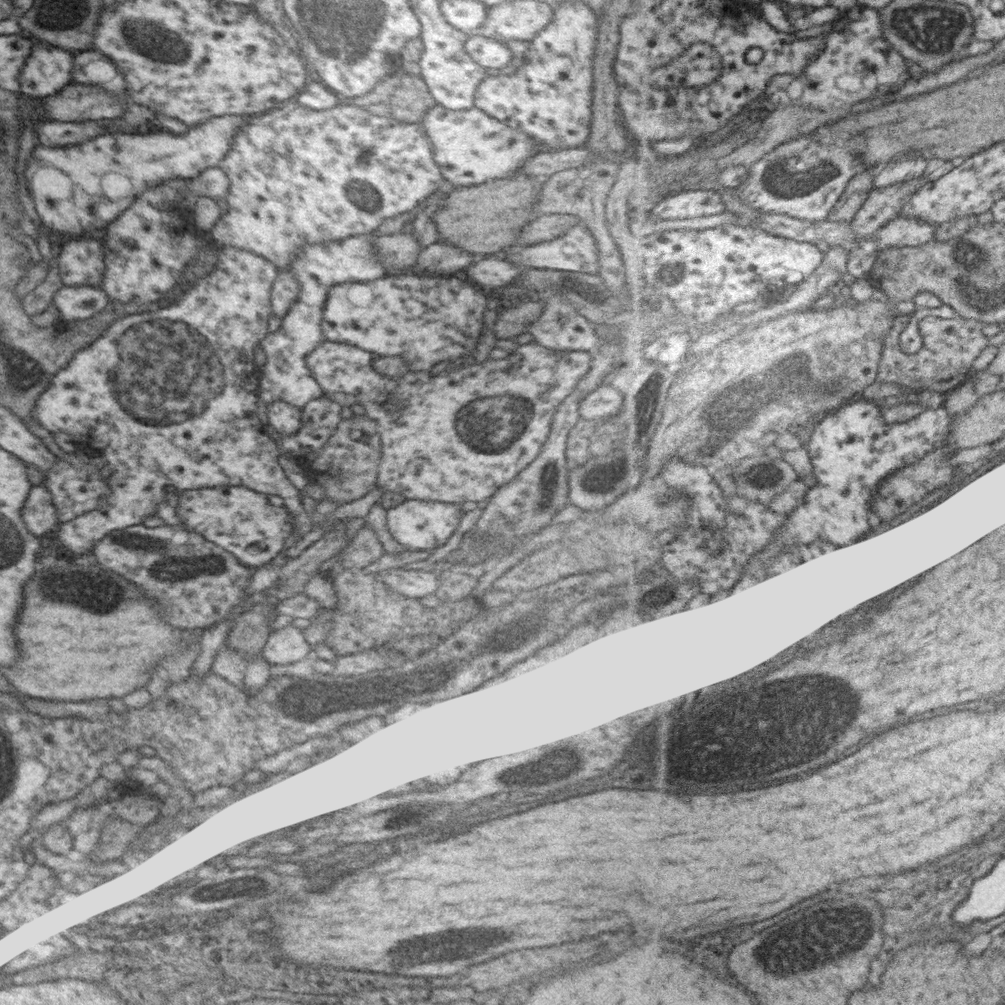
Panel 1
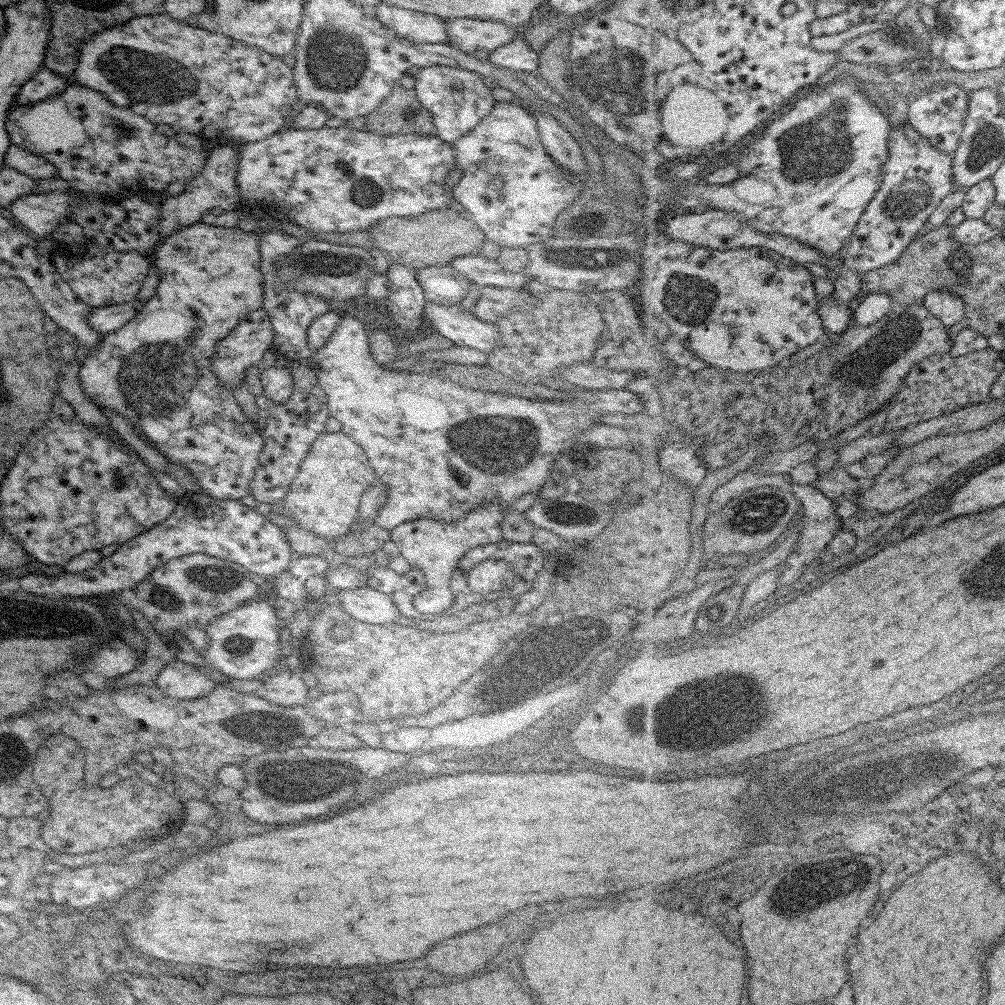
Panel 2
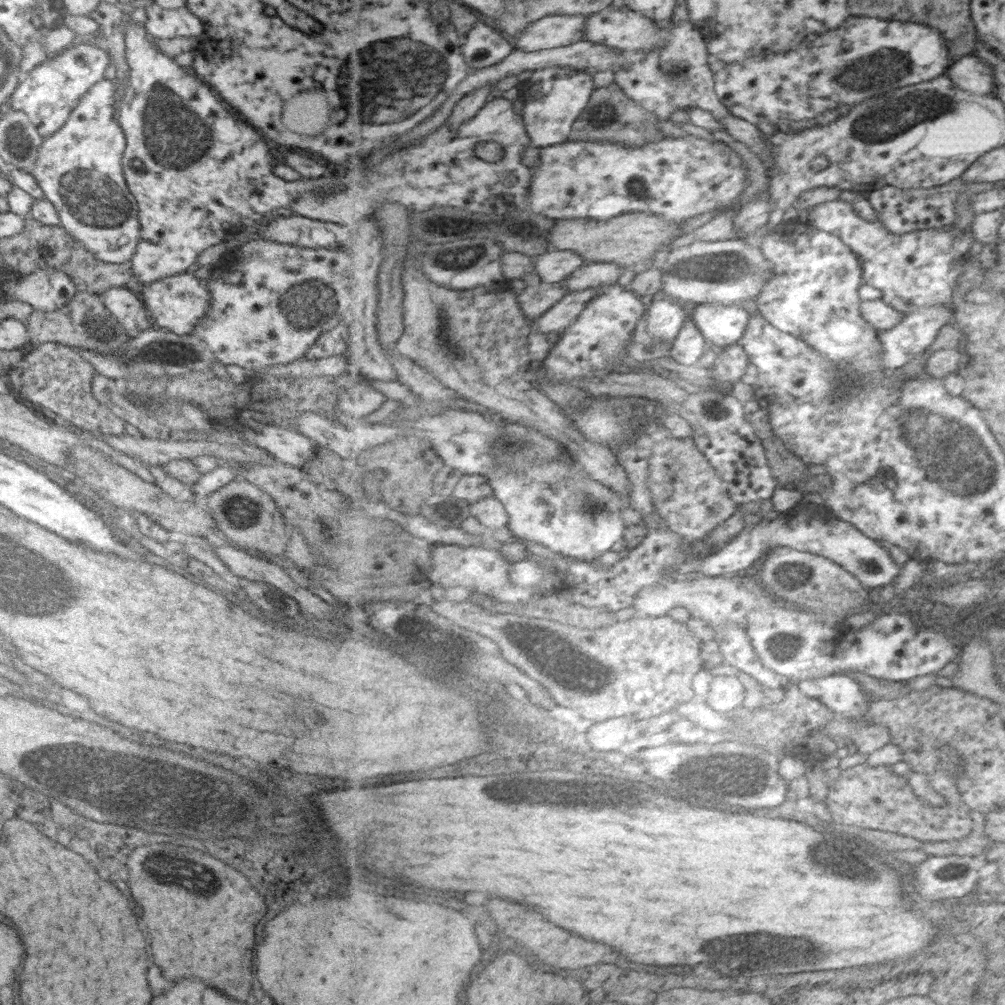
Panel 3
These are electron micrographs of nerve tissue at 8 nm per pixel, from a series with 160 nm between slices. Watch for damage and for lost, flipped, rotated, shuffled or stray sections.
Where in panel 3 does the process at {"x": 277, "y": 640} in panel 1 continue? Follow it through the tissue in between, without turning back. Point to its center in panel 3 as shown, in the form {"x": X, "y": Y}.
{"x": 727, "y": 694}

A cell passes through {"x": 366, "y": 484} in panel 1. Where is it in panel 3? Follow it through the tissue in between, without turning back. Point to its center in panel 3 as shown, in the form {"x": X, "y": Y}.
{"x": 689, "y": 494}

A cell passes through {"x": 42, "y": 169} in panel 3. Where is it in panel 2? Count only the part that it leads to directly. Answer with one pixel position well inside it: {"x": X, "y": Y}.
{"x": 916, "y": 177}

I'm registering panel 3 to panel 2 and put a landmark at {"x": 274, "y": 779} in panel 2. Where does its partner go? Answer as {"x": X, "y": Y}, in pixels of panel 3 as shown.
{"x": 730, "y": 779}

